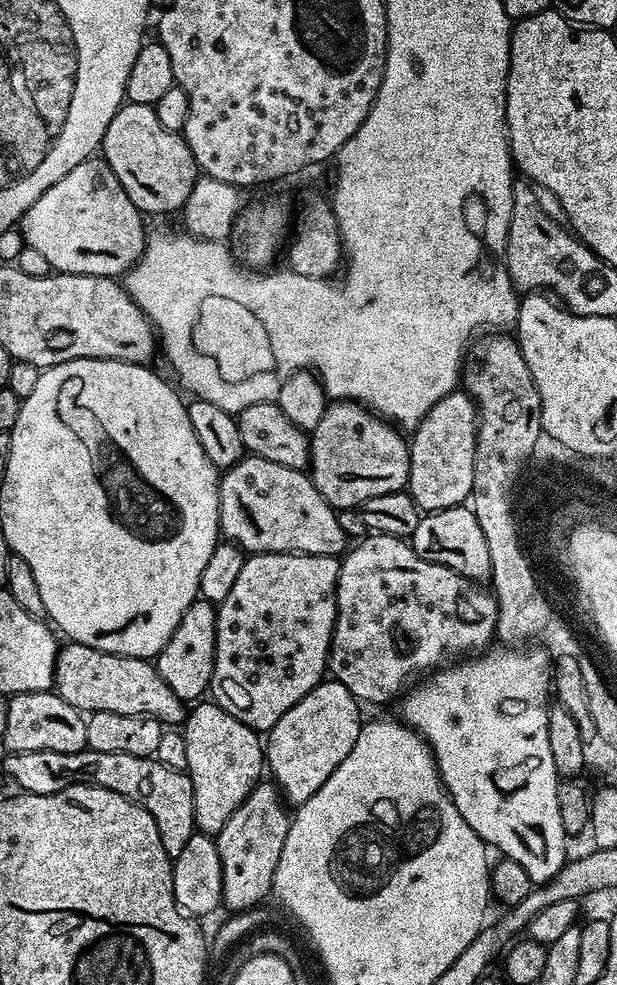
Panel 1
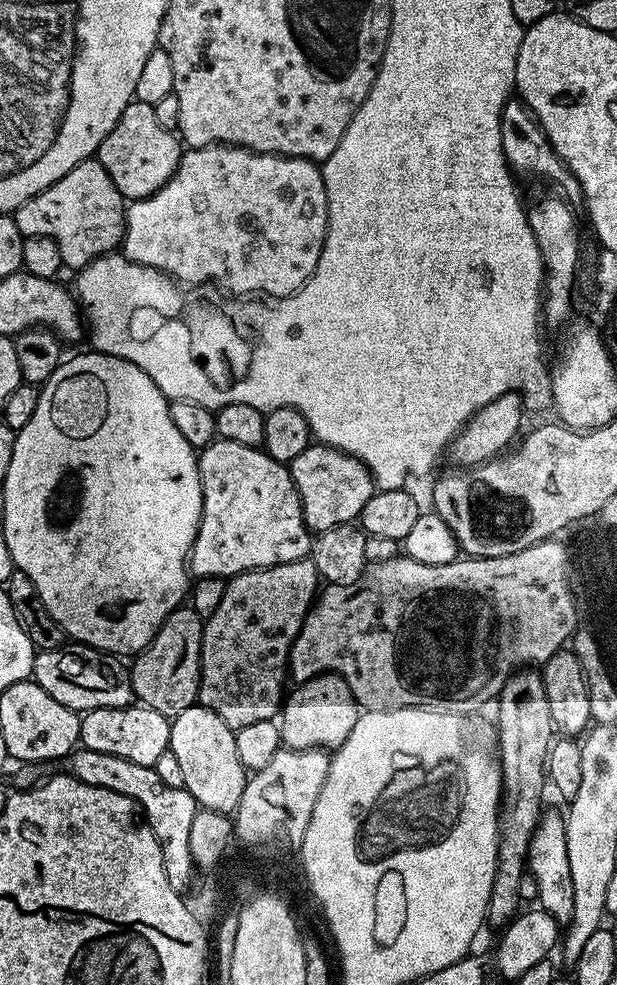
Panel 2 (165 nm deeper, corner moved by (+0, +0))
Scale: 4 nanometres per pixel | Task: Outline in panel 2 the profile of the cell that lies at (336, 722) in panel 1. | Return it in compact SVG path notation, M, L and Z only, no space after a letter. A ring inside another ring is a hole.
M325 674L310 678L304 684L297 684L287 693L278 713L280 743L286 748L323 748L335 750L350 738L354 722L358 722L362 709L356 703L350 686L341 676Z

